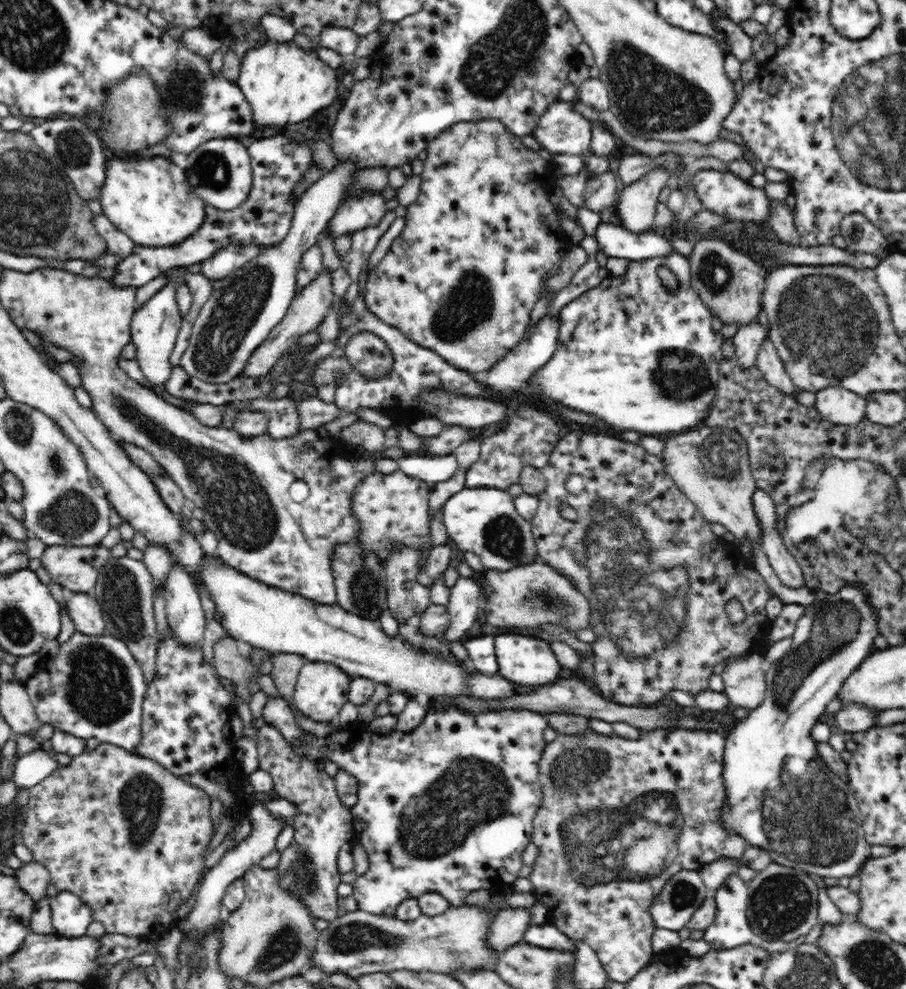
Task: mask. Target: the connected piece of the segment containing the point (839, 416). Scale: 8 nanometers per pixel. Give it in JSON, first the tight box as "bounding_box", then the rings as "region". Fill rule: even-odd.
{"bounding_box":[815,386,866,426],"region":[[[828,386],[816,393],[815,410],[839,426],[858,426],[866,418],[866,399],[847,388]]]}

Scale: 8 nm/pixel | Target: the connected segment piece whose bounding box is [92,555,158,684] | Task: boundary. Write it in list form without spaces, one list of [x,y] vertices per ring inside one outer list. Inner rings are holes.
[[[127,555],[110,557],[101,568],[98,580],[92,590],[93,597],[100,603],[105,622],[105,633],[114,635],[126,643],[130,653],[142,668],[146,684],[156,675],[156,635],[155,611],[153,610],[152,575],[142,560],[134,560]]]

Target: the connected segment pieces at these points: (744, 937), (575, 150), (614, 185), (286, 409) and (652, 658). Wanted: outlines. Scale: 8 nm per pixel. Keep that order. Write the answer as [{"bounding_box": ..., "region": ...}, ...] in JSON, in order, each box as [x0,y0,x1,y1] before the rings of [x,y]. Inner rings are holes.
[{"bounding_box":[703,874,756,950],"region":[[[732,874],[715,893],[710,896],[714,898],[716,915],[710,926],[704,930],[703,940],[710,944],[714,950],[728,950],[738,946],[744,946],[756,941],[752,928],[749,924],[747,906],[749,902],[749,884],[742,880],[738,874]]]},{"bounding_box":[531,98,592,156],"region":[[[558,98],[548,105],[548,108],[539,116],[537,125],[531,134],[540,144],[541,148],[550,154],[572,154],[586,156],[590,150],[592,121],[586,119],[574,109],[572,102],[562,101]]]},{"bounding_box":[584,171,621,213],"region":[[[608,171],[590,178],[586,189],[584,206],[598,213],[604,208],[616,206],[621,184],[618,178]]]},{"bounding_box":[245,398,301,438],"region":[[[299,398],[266,399],[249,402],[245,411],[266,412],[269,417],[267,433],[273,438],[292,438],[301,430],[301,417],[298,413]]]},{"bounding_box":[531,428,773,706],"region":[[[586,428],[584,430],[576,430],[568,432],[558,441],[554,452],[550,454],[549,464],[542,467],[542,474],[547,477],[548,486],[538,496],[538,508],[535,516],[531,520],[532,535],[537,546],[537,553],[554,569],[566,575],[574,587],[580,593],[588,597],[590,601],[590,622],[588,626],[596,634],[596,640],[590,644],[593,647],[595,684],[593,688],[604,698],[614,701],[618,704],[626,706],[655,706],[659,704],[662,698],[667,697],[670,690],[683,690],[691,696],[708,689],[708,679],[712,676],[714,666],[718,663],[725,662],[730,656],[740,656],[760,652],[764,649],[769,630],[771,629],[771,621],[767,617],[765,608],[768,599],[773,593],[768,588],[768,584],[754,568],[752,562],[743,557],[742,550],[739,545],[730,541],[730,538],[724,540],[718,534],[712,532],[711,524],[708,523],[696,508],[696,505],[688,500],[688,497],[676,486],[676,483],[666,474],[664,461],[658,456],[648,454],[641,445],[632,444],[616,435],[609,435],[598,431],[591,431]],[[570,474],[580,474],[588,483],[588,487],[581,495],[574,497],[564,486],[566,479]],[[562,503],[572,505],[578,511],[577,520],[570,521],[564,517],[560,517],[559,506]],[[730,598],[735,598],[744,609],[746,618],[741,623],[732,623],[726,615],[726,602]]]}]

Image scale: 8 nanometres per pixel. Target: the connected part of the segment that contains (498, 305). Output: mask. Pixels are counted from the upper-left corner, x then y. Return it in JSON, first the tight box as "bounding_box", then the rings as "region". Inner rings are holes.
{"bounding_box":[363,119,572,376],"region":[[[492,119],[457,122],[430,140],[426,149],[427,158],[423,161],[424,169],[420,174],[422,184],[419,195],[415,202],[406,207],[405,227],[402,232],[392,241],[384,258],[368,273],[363,296],[366,308],[380,321],[395,326],[406,338],[433,350],[452,366],[458,366],[472,374],[482,376],[522,340],[528,330],[530,312],[534,304],[542,298],[545,281],[559,272],[560,254],[572,243],[566,233],[562,232],[560,211],[555,204],[548,202],[548,188],[544,184],[546,180],[530,178],[530,176],[546,174],[546,170],[550,168],[546,164],[548,160],[542,160],[540,156],[536,156],[536,151],[527,148],[520,137],[512,134],[501,122]]]}

